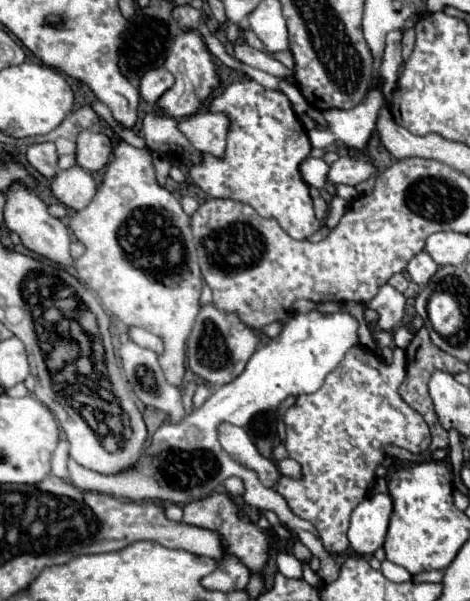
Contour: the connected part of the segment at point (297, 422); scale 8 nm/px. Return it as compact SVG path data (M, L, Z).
M353 346L343 362L325 378L323 386L313 394L297 396L297 402L283 414L287 440L285 448L289 458L297 460L303 470L301 480L279 478L277 492L287 500L291 512L303 520L309 520L319 530L319 538L329 554L341 554L349 548L347 528L351 512L369 492L371 482L375 480L375 470L383 462L385 446L400 446L413 454L422 454L431 444L429 428L423 416L407 406L399 396L399 386L405 378L405 352L395 348L393 364L385 364L377 354L367 348Z

